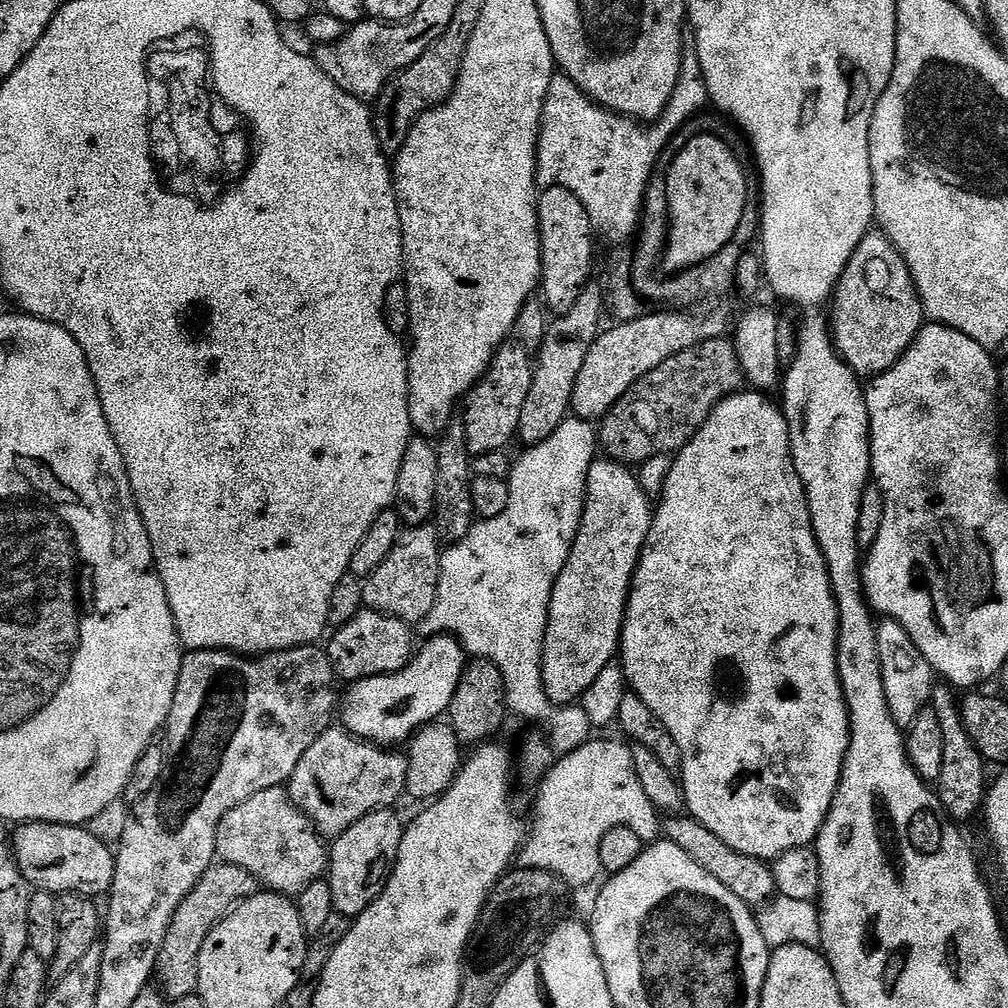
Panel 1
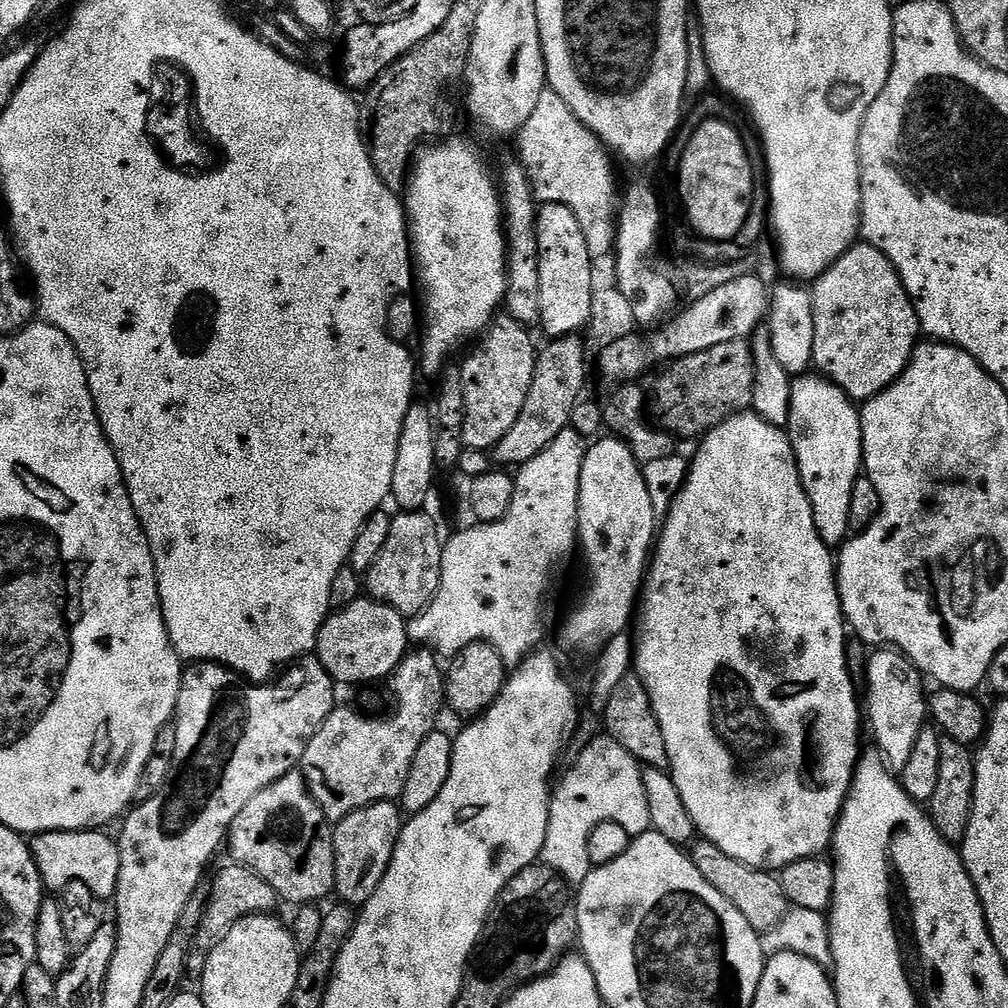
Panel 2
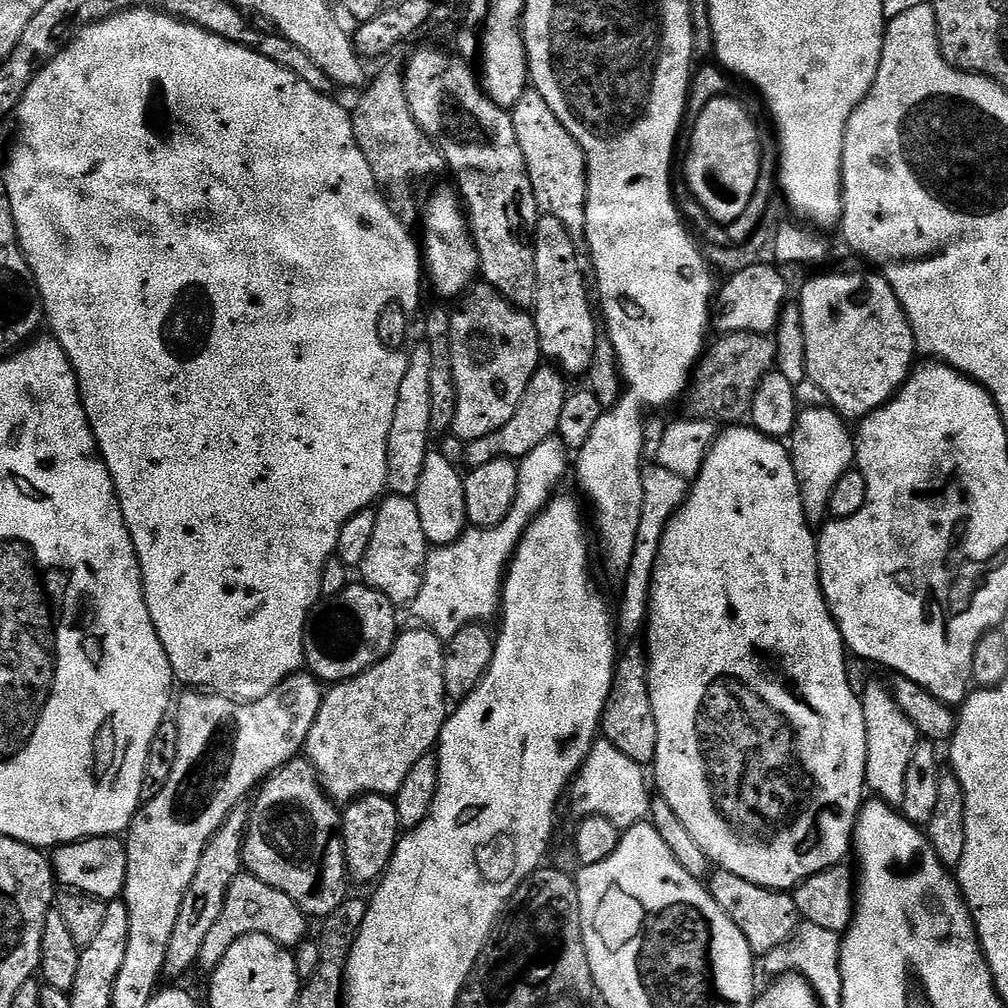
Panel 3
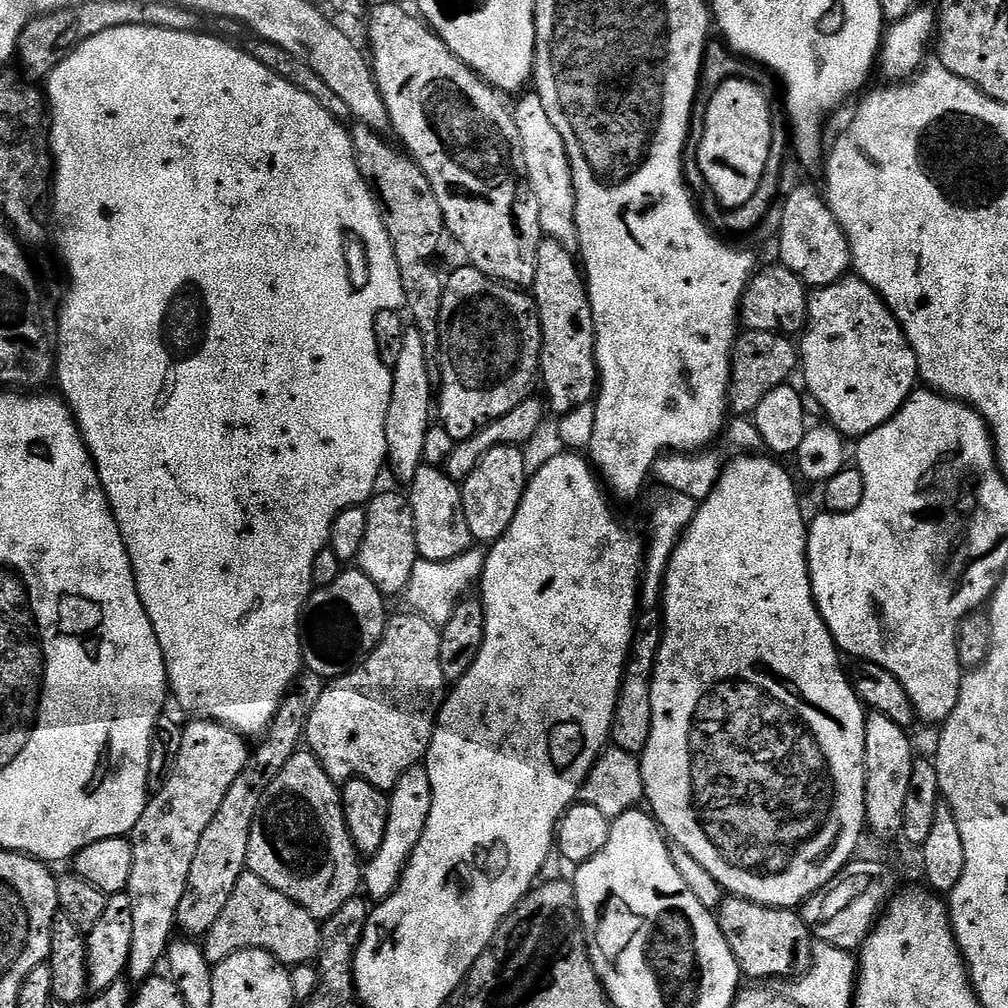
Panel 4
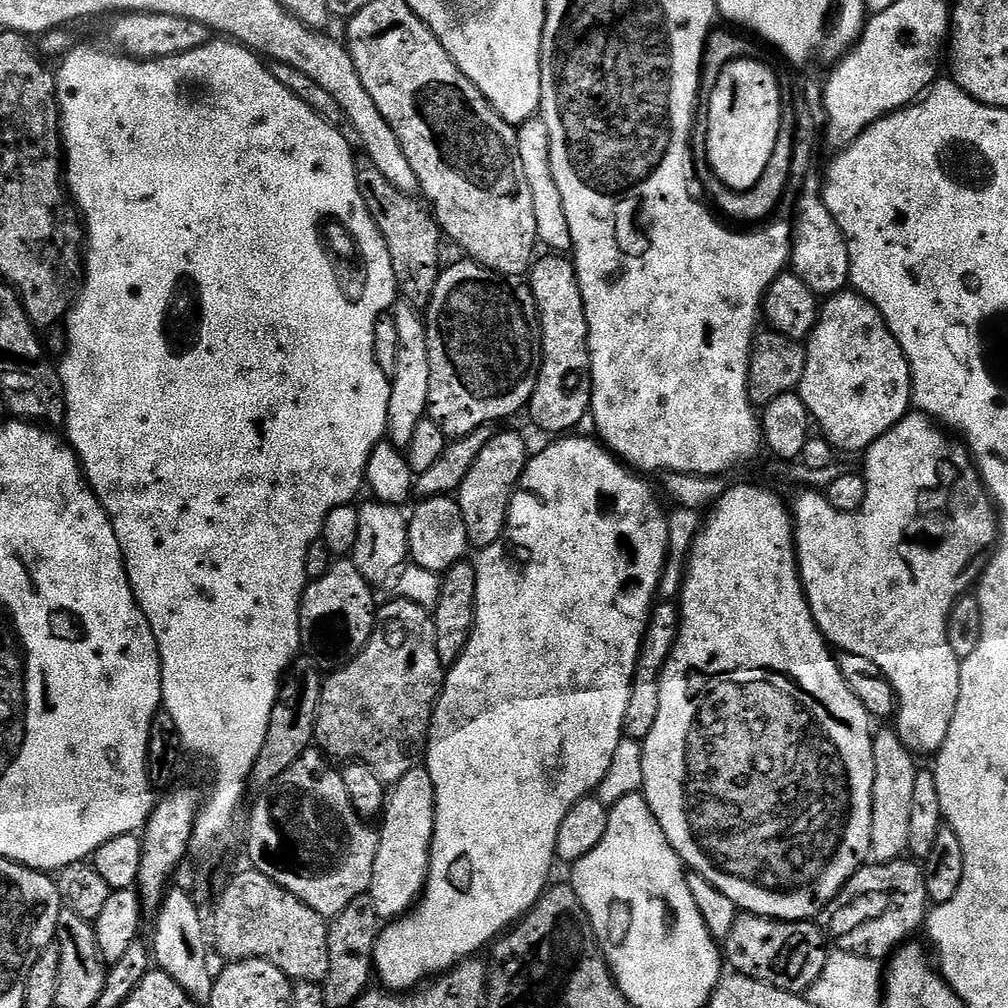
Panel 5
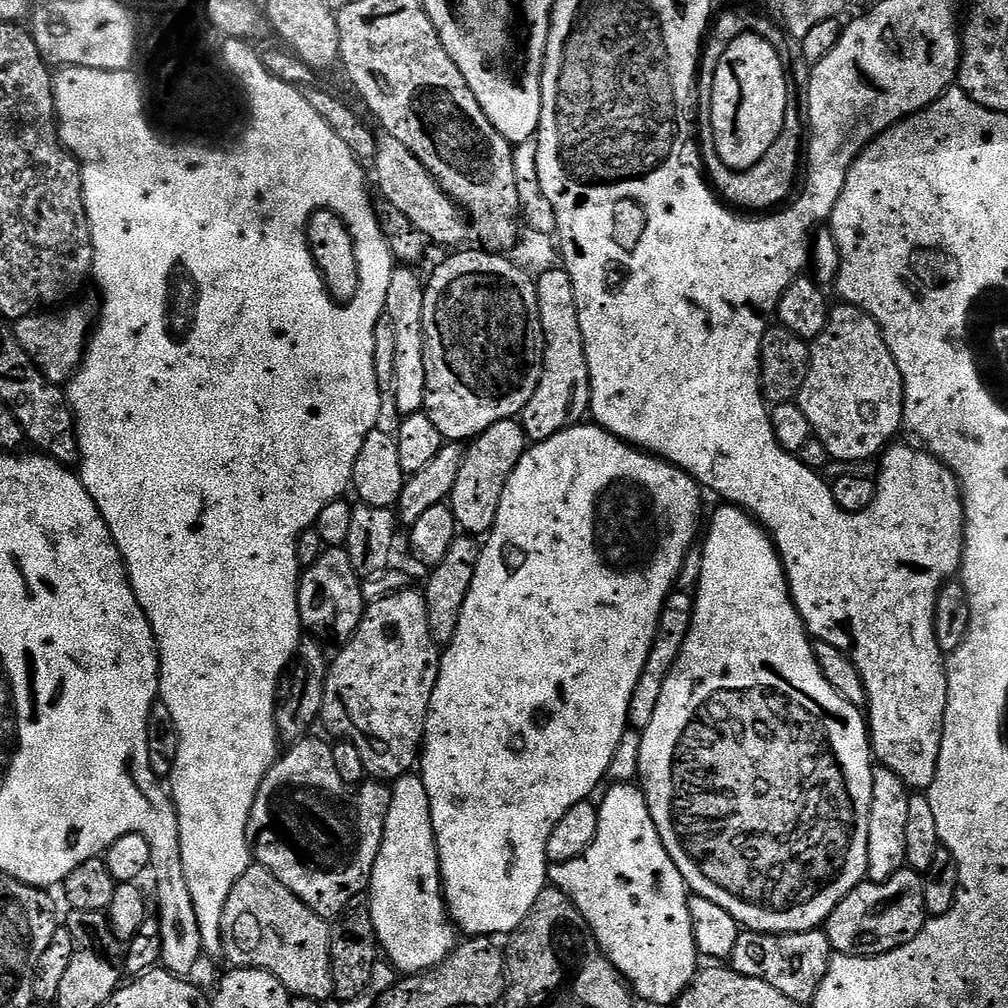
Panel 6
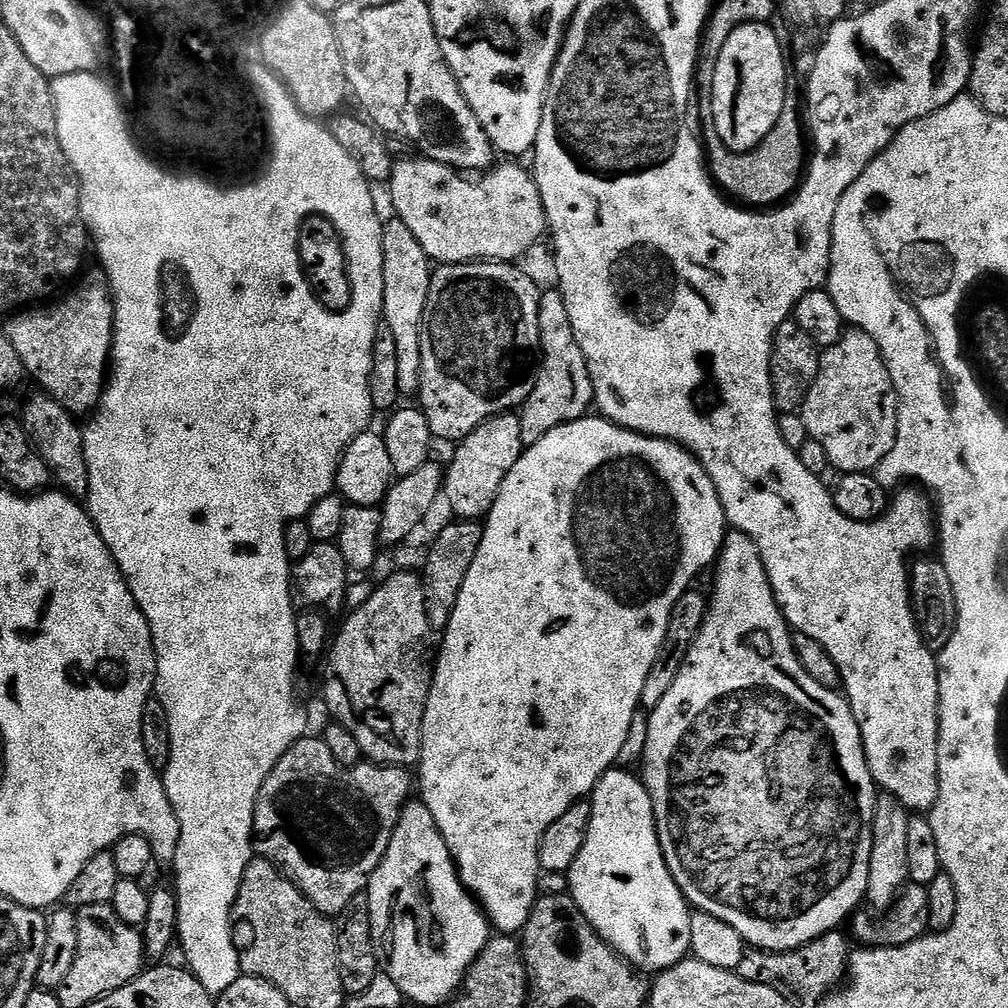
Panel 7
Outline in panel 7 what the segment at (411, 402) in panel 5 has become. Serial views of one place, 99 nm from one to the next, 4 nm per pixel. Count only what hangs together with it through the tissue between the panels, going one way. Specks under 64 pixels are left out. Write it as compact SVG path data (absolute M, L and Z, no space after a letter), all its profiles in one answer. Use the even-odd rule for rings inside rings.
M392 218L384 224L384 237L382 238L382 250L384 251L384 261L382 262L382 278L384 279L384 315L382 322L390 330L390 334L394 334L394 343L398 345L398 390L401 397L415 397L420 391L420 371L422 370L422 334L421 328L424 326L424 311L426 310L426 298L430 294L430 282L432 281L433 265L428 259L426 250L422 250L422 246L418 246L418 238L414 238L414 234L410 234L410 226L403 224L399 218Z

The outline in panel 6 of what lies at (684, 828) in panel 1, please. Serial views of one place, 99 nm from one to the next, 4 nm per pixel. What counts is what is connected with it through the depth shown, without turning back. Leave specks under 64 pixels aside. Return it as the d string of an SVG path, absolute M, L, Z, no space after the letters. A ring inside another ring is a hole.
M824 930L811 932L750 932L741 931L738 942L734 942L734 950L730 957L732 971L758 978L774 990L786 994L801 1006L811 1005L816 996L818 986L822 986L822 978L826 978L826 970L833 958L832 944L828 933Z

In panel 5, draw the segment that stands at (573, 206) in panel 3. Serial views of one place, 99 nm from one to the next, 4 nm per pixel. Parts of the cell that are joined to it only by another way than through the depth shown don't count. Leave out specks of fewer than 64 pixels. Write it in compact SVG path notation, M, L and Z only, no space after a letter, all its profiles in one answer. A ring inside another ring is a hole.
M533 118L519 125L514 141L516 154L520 157L520 165L524 171L524 181L530 186L530 198L534 200L534 222L536 223L536 238L545 249L556 254L568 254L572 251L570 228L566 226L566 212L562 210L562 196L558 194L558 186L554 186L554 174L550 170L550 136L543 119Z

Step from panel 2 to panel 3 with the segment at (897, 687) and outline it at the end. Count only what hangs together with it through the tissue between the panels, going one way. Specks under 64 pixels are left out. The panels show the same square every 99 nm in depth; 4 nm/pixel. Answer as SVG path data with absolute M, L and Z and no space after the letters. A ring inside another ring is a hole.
M868 684L862 688L860 705L866 718L866 788L873 797L885 804L898 806L906 783L906 770L910 766L910 757L918 743L918 733L914 722L902 714L898 702L891 691L880 684Z

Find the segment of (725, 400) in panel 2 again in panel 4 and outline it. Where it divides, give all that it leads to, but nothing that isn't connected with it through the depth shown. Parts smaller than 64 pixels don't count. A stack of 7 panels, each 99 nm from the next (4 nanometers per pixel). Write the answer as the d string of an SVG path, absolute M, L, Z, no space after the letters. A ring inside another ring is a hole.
M741 331L732 347L732 383L728 385L728 407L737 417L751 417L766 394L776 387L787 385L792 379L792 371L798 368L798 348L787 336L769 332Z

